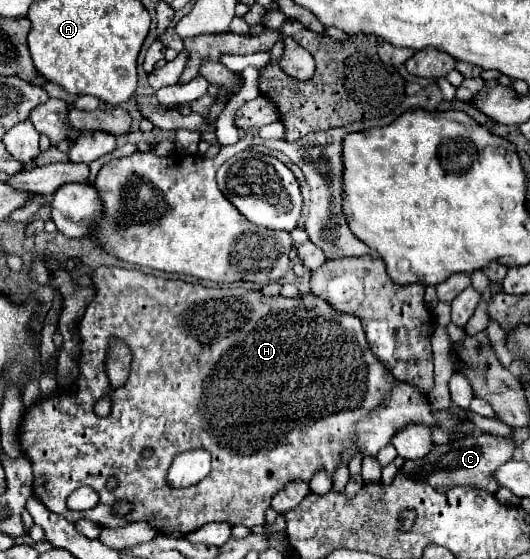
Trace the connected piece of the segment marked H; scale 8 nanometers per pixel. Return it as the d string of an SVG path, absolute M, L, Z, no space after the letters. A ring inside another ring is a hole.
M100 266L92 272L92 284L94 284L96 294L94 294L94 300L86 308L86 314L80 322L80 338L82 338L80 380L76 382L76 386L72 390L56 390L56 394L52 398L38 400L32 408L26 410L22 424L20 424L20 444L22 444L26 458L32 462L32 468L34 468L34 496L48 510L64 516L70 522L86 518L86 520L96 522L102 528L120 528L120 526L126 526L130 522L144 520L144 522L152 524L152 528L156 528L158 534L166 534L172 538L182 538L182 536L198 530L200 526L204 526L208 522L226 522L230 526L242 524L242 526L254 528L254 526L266 524L266 510L270 508L272 498L288 482L296 482L296 480L310 482L312 476L316 476L316 472L320 472L320 470L324 470L328 476L334 476L338 466L348 464L354 454L360 454L362 458L376 456L378 450L384 444L388 444L394 438L394 434L398 434L408 424L418 422L418 424L432 426L432 428L438 426L446 434L456 434L462 428L462 424L470 422L464 418L458 420L456 414L452 414L452 408L434 410L428 396L422 394L420 390L416 390L416 386L408 386L406 382L398 382L396 378L392 378L392 374L388 374L384 364L370 352L370 346L366 342L360 320L350 316L350 314L342 314L342 312L334 310L326 300L322 300L314 294L306 294L306 296L298 296L298 298L284 298L284 296L270 296L268 298L268 296L262 296L258 290L248 290L248 288L208 288L208 286L192 284L192 282L184 282L184 280L168 280L168 278L158 278L152 274L138 272L138 270L108 268L108 266ZM112 340L124 340L132 352L130 374L128 374L126 384L120 388L112 388L110 378L106 374L106 354L108 354ZM104 396L110 398L112 410L106 418L100 418L98 414L94 414L92 408ZM144 448L154 450L154 454L148 460L142 458ZM194 448L204 448L212 454L212 472L194 486L172 488L166 480L166 474L168 474L172 460L180 452L194 450ZM108 476L118 478L118 488L114 488L114 490L106 488ZM80 486L90 486L98 492L100 500L94 508L78 512L78 510L70 510L66 506L66 498ZM122 500L132 504L132 510L126 516L116 516L114 504L122 502Z

